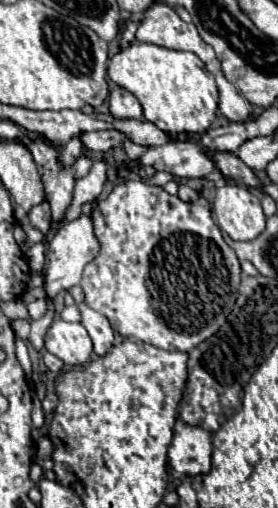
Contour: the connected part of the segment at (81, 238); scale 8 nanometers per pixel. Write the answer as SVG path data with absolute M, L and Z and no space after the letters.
M88 202L82 206L82 216L80 220L74 222L64 222L60 224L56 236L50 240L48 246L48 268L44 270L44 282L46 282L46 292L50 298L54 298L60 290L64 288L72 288L80 282L82 270L84 266L94 260L94 256L98 254L98 240L94 238L92 232L92 220L90 220L90 212L92 212L94 202Z

